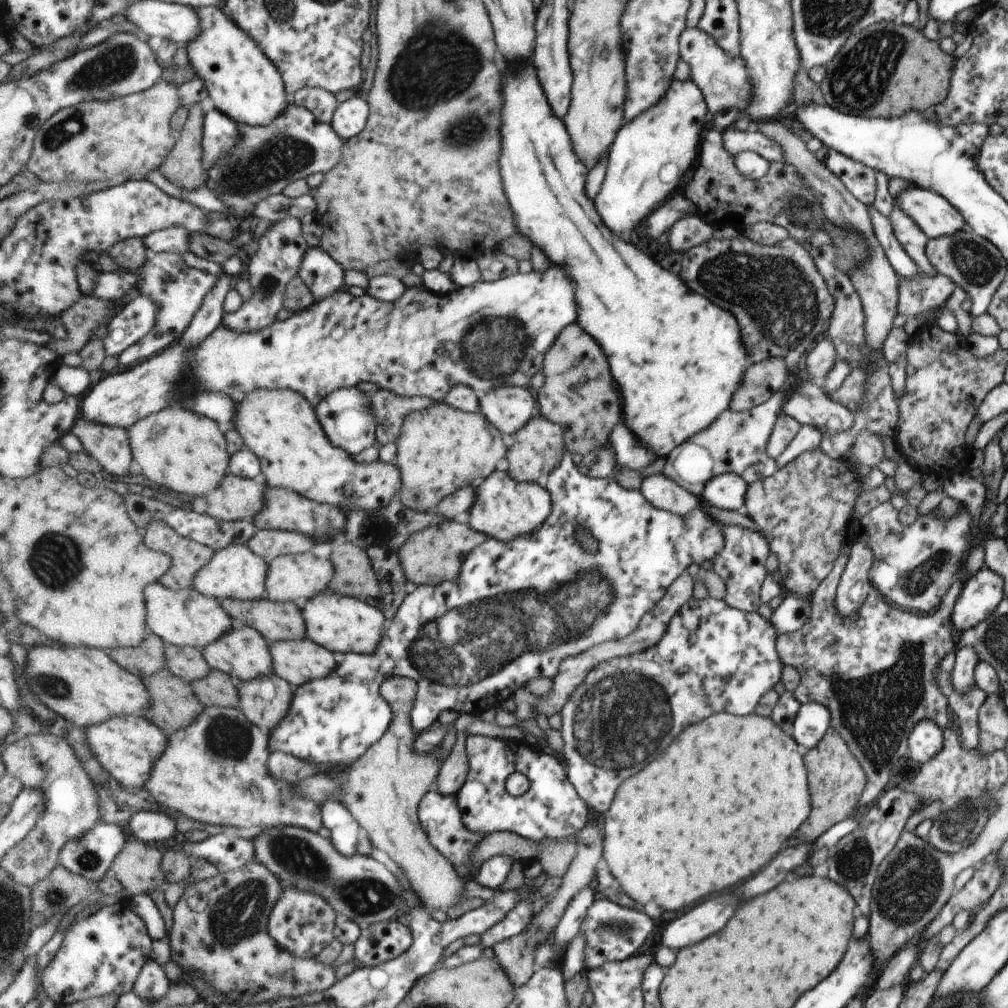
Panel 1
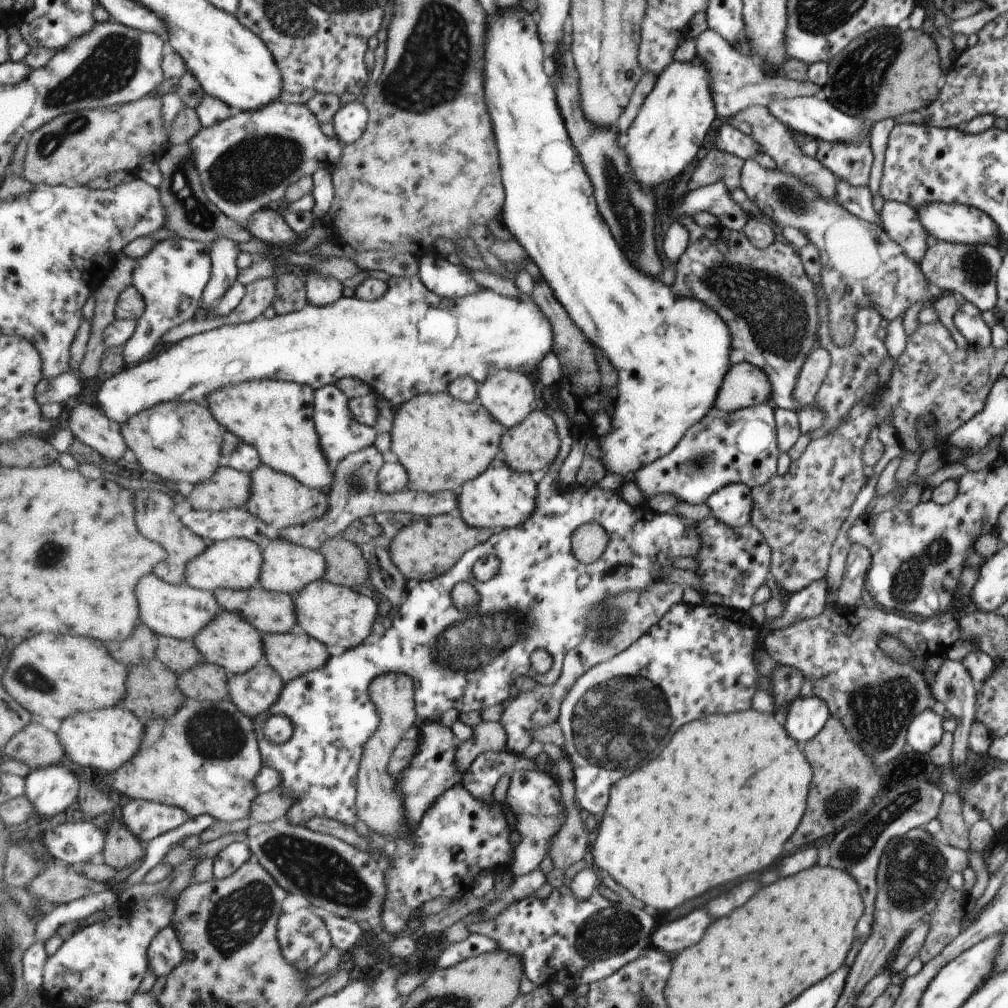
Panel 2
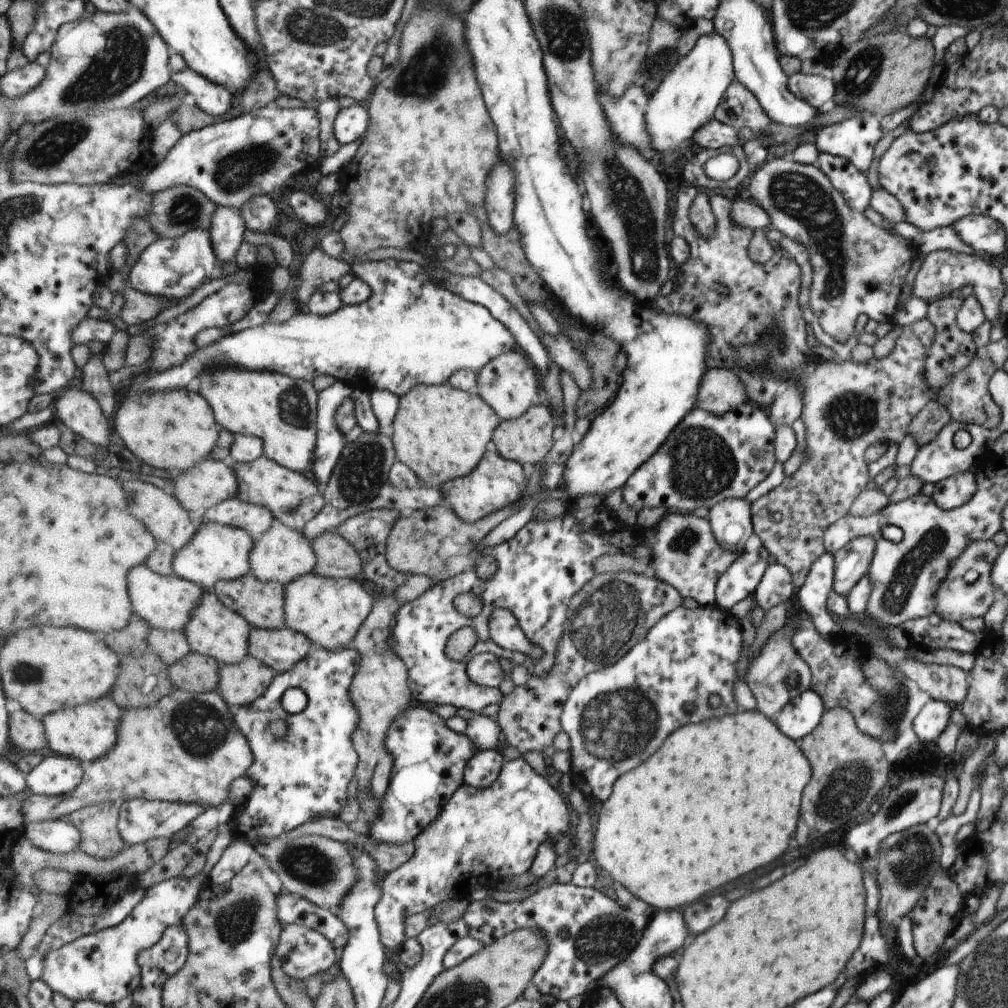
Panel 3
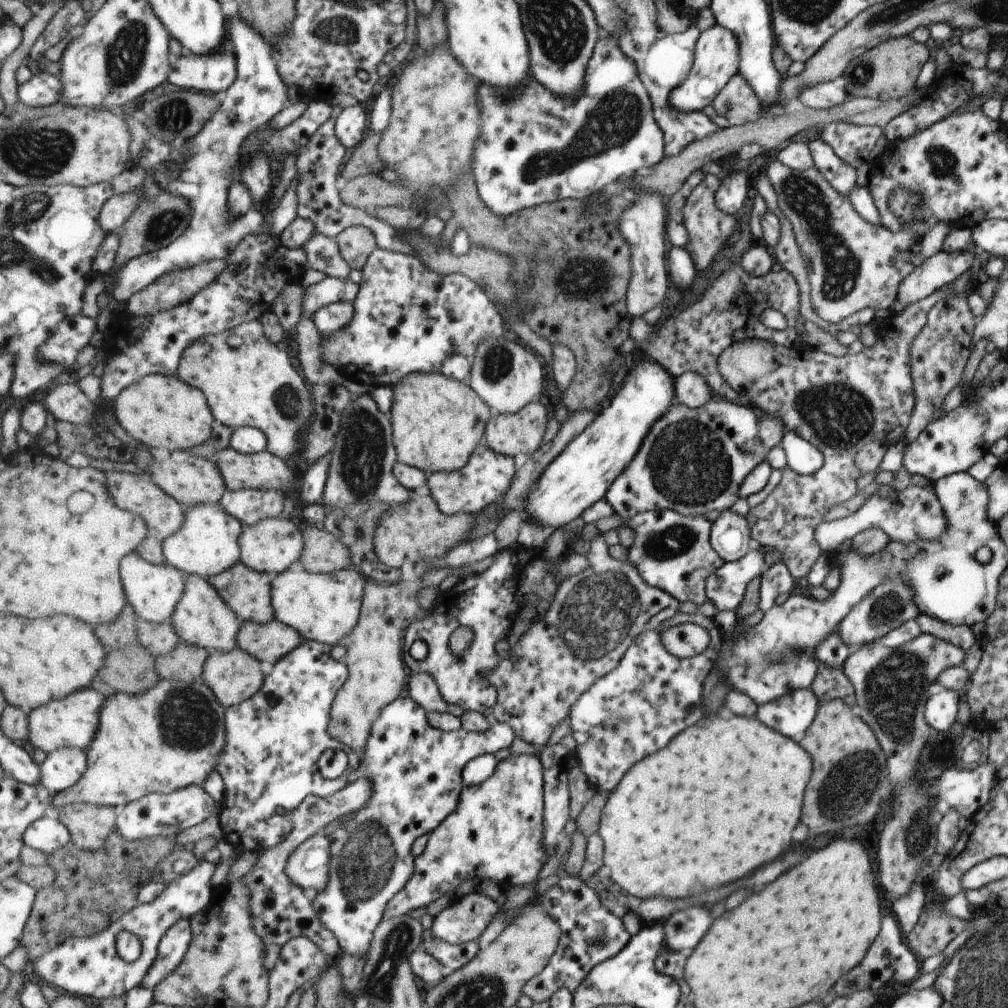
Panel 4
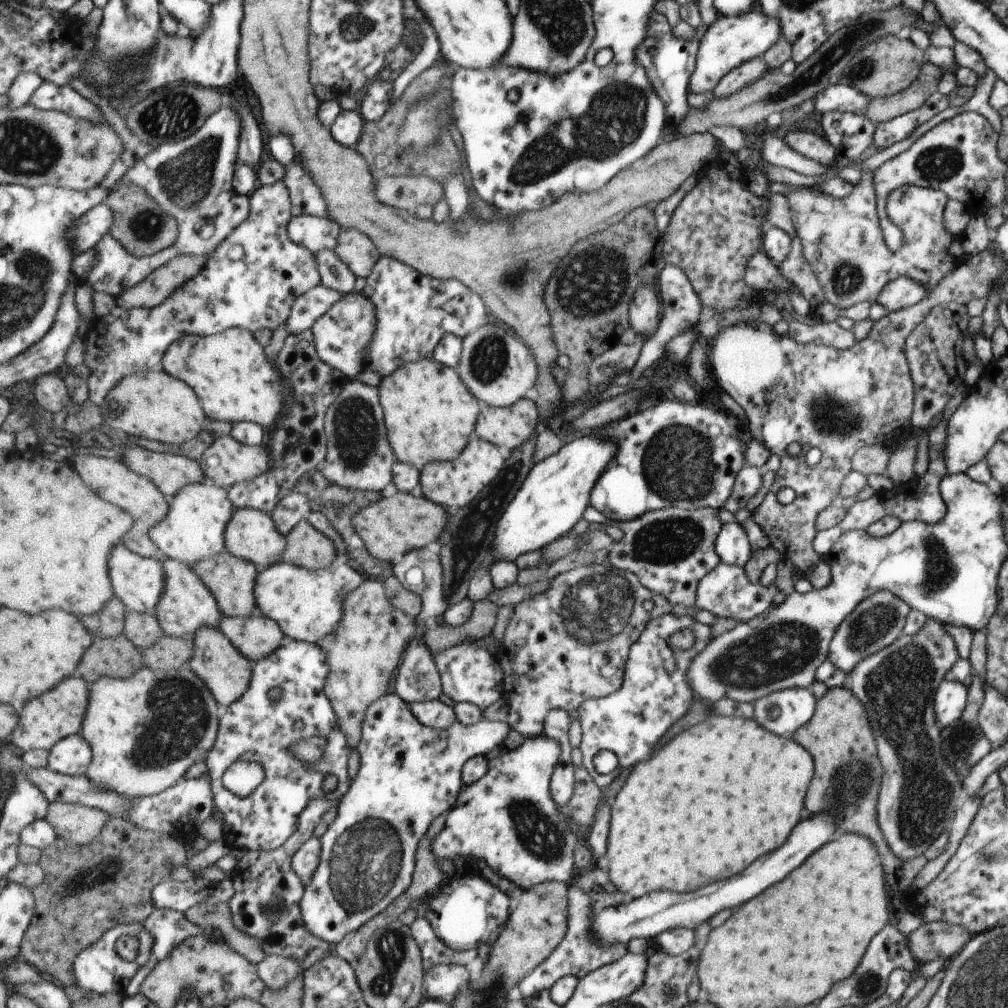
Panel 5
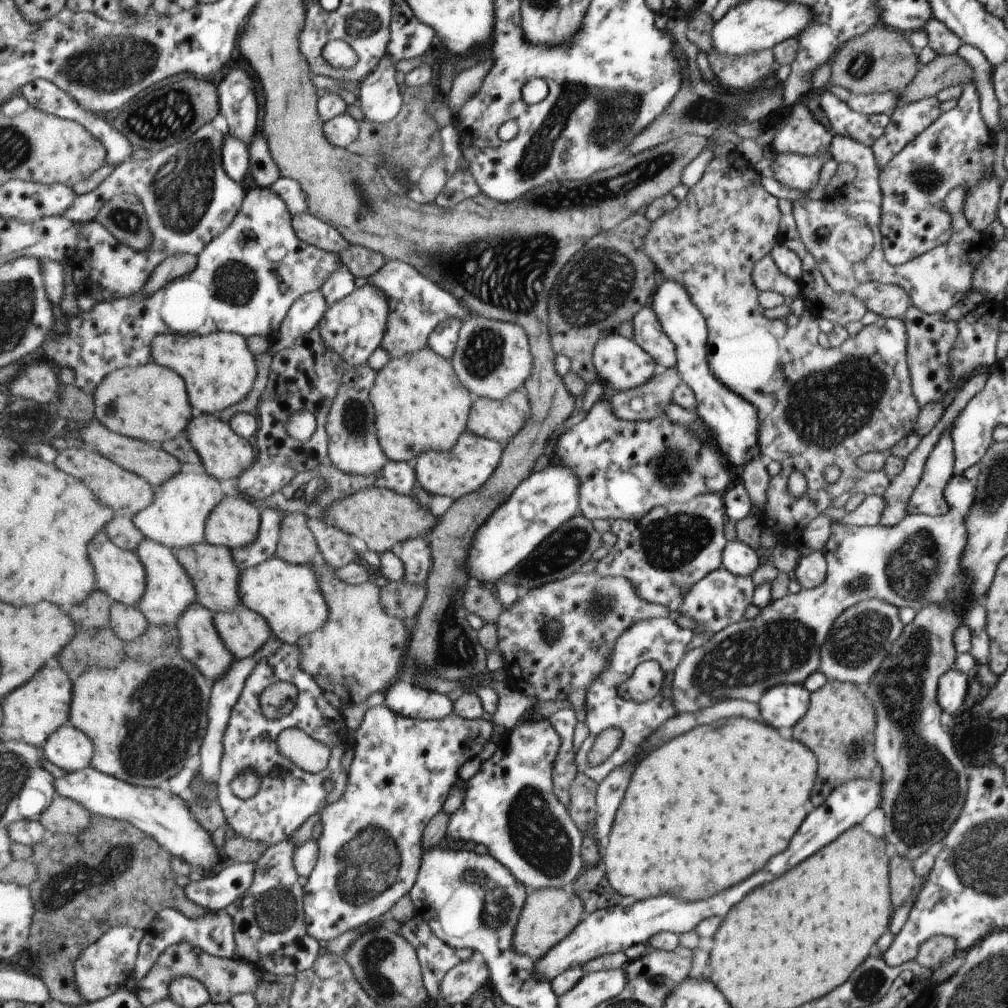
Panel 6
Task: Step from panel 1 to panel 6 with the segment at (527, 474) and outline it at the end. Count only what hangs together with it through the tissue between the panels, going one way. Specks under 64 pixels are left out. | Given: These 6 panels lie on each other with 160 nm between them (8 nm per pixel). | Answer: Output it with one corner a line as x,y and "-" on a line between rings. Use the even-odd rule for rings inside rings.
524,390
505,400
475,397
469,430
506,446
530,421
533,410

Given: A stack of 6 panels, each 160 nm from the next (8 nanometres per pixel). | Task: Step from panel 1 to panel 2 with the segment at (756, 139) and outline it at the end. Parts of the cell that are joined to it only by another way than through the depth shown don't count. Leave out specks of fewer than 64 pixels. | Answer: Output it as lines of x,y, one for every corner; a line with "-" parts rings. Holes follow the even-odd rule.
722,124
717,128
713,138
714,148
721,152
729,152
746,161
754,158
757,151
761,151
751,135
744,135
730,124

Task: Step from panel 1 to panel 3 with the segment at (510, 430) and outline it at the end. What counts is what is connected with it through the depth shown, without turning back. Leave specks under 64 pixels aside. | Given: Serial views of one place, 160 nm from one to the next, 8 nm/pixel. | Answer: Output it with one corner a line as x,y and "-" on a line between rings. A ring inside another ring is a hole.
511,349
489,361
478,373
477,392
497,411
503,421
522,417
537,404
535,400
539,396
541,378
537,376
531,361
524,352

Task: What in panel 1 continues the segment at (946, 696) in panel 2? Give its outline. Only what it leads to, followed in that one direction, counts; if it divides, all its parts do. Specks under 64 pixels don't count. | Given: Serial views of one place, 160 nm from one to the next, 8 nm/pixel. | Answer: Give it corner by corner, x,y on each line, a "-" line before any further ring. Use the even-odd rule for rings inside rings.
959,647
954,653
954,666
951,672
950,682
956,693
967,694
974,684
974,669
979,662
977,652
973,647

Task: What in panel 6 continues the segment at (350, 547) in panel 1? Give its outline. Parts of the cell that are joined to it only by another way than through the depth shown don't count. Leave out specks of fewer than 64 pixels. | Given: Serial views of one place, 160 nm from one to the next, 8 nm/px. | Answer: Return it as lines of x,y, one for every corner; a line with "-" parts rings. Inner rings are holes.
302,512
285,513
276,556
289,563
312,565
319,561
321,548

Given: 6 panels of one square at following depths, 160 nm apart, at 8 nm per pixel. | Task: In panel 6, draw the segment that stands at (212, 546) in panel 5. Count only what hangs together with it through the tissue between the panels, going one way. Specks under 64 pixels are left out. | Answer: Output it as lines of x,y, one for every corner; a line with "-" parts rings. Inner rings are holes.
187,467
183,472
166,481
154,494
154,502
135,514
135,524
146,538
151,538
174,551
189,546
202,545
207,540
207,522
226,498
221,482
204,469

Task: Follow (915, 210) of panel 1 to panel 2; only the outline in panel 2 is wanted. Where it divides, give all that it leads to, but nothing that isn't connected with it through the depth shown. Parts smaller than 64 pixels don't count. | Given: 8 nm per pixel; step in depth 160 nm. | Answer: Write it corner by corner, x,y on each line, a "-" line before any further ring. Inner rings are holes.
929,203
919,207
917,211
919,222
929,237
937,241
947,241
966,245
995,244
999,238
998,225
987,213
977,207
968,207
955,203

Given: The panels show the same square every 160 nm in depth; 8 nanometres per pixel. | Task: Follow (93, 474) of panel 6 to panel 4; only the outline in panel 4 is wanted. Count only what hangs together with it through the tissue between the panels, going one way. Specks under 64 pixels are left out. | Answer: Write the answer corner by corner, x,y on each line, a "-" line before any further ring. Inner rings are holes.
121,470
107,471
105,474
106,480
109,480
109,486
111,486
110,496
114,498
114,501
123,510
139,513
145,519
150,530
146,536
145,543
137,548
137,552
144,559
147,559
147,562
158,565
167,563
162,546
165,544
165,540
172,534
177,533
185,525
187,507
175,500
170,494
167,494
166,491
145,474
139,475

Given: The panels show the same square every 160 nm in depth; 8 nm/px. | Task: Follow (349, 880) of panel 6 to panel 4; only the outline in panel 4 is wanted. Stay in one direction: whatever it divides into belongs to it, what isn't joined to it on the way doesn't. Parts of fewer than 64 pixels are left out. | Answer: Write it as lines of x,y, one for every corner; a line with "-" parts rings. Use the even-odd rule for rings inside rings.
404,696
403,698
398,698
394,700
390,705
383,708
382,713
379,715
377,721
374,722
374,728
371,731
369,741
367,741
367,746
362,752
363,756
361,758
361,765
359,768
360,774
363,777
368,777
374,783
374,794
370,798
369,805
365,805
362,809
359,809
352,818
342,823
340,827
337,827
329,836
331,843
331,870
330,870
330,881
327,882
326,889
323,889
321,893
317,892
312,904
313,908
319,913
320,921
324,927
327,927
339,941
343,952
352,955
363,955
364,959
368,957
370,950
373,949
374,934
377,933
377,928
381,924
383,918
386,917
386,912
390,904
390,900
402,891
407,883
411,880
411,877
415,874
416,869
416,857
414,856
414,844
419,837
424,834
430,834
443,821
446,820
450,814
453,814
459,806
459,801
462,796
462,790
464,786
464,780
462,779
463,769
466,768
466,764
473,760
474,758
480,757
481,755
486,755
487,753
495,754
503,748
509,748
513,742
515,742
515,731
510,724
497,721
491,724
490,727
483,732
473,732
468,731
465,727
460,726
455,730
439,730
434,726
431,726
429,722
428,712
416,701
409,696

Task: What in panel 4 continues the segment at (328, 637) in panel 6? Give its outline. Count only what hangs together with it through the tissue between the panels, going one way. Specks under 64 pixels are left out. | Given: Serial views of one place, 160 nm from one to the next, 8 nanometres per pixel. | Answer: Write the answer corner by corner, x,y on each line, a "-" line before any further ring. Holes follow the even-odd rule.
495,555
489,556
481,562
475,562
475,564
469,564
469,566
459,566
459,568
441,568
441,570
433,571
422,579
415,578
412,581
400,581
399,583
367,582
358,626
353,633
339,643
346,649
343,662
349,667
350,676
346,680
346,684
339,690
338,696
334,700
333,709
331,709
333,716
329,726
331,736
350,746
362,758
362,752
367,746
367,741
369,741
371,731
374,728
374,722
378,720
383,708
397,700
401,696
401,692
405,690
407,670
405,670
405,662
403,662
403,632
410,628
412,622
423,619
427,614
427,611
418,601
418,594
427,587
439,588
449,575
457,576
460,580
463,580
480,574
491,566
494,558

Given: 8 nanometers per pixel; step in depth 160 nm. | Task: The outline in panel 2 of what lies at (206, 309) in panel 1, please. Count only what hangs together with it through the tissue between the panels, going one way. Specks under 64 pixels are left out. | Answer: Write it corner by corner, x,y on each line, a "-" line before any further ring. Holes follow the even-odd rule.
227,237
216,238
210,247
213,273
206,286
201,308
212,309
219,299
236,283
238,275
237,256
240,243

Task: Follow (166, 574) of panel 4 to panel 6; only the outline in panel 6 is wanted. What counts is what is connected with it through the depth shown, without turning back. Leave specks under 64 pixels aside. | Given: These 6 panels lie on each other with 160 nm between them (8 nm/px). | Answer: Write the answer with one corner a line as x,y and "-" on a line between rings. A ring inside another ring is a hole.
103,531
90,546
91,562
98,571
98,590
110,596
113,602
137,606
147,590
147,568
143,560
131,550
124,550

